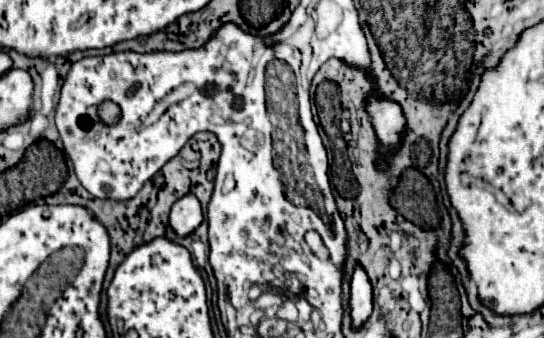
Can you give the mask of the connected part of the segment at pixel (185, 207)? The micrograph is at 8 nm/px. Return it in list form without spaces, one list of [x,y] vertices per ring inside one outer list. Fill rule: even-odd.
[[[184,195],[172,205],[170,211],[170,227],[176,235],[188,237],[192,235],[202,223],[202,207],[194,195]]]

